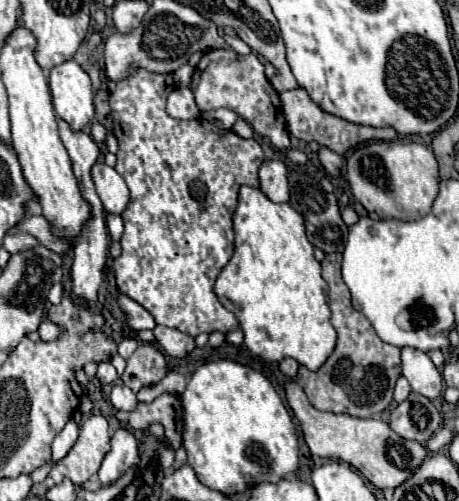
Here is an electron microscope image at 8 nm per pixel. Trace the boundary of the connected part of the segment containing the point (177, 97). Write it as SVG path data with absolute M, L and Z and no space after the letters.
M175 88L167 98L167 114L179 120L201 118L201 110L195 104L193 92L189 88Z

